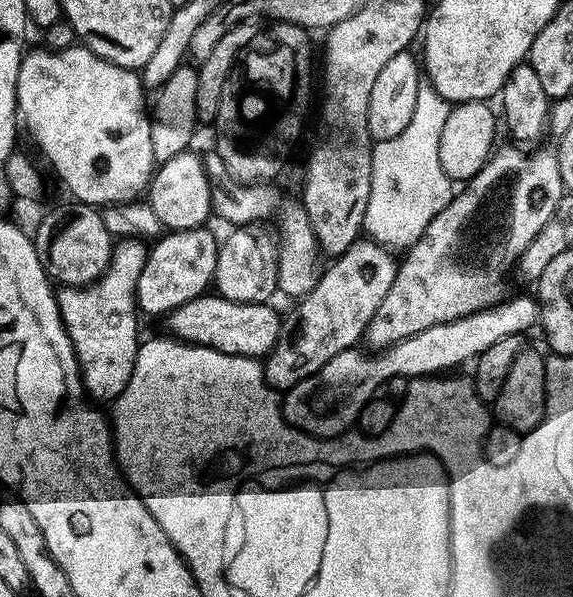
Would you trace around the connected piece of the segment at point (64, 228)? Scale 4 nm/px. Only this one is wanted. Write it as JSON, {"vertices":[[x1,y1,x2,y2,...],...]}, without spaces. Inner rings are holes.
{"vertices":[[70,204,51,210,33,230,35,250,48,278,60,287,90,286,98,278,102,278,111,263,113,239,109,228,105,228,102,213,94,206]]}

